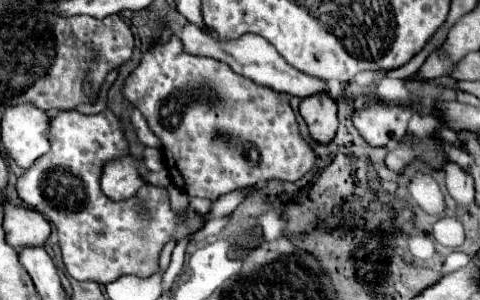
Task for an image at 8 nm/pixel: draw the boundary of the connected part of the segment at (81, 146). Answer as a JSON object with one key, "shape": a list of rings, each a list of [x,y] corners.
{"shape":[[[64,110],[64,112],[56,114],[50,120],[50,144],[52,144],[50,152],[46,156],[42,156],[42,160],[38,160],[38,164],[34,164],[34,168],[26,170],[18,178],[18,184],[16,184],[18,196],[24,200],[24,204],[28,204],[30,208],[44,214],[56,226],[58,244],[60,244],[68,274],[74,280],[80,280],[80,282],[92,280],[96,284],[108,284],[124,274],[136,274],[136,276],[148,278],[148,276],[160,272],[158,258],[160,258],[162,248],[170,240],[178,242],[182,238],[194,238],[194,234],[204,228],[202,216],[198,212],[194,212],[192,206],[188,206],[184,212],[174,212],[170,208],[168,190],[162,186],[144,184],[138,190],[136,198],[126,200],[126,202],[112,202],[110,198],[106,198],[102,194],[100,176],[102,176],[104,164],[108,160],[124,158],[130,152],[120,116],[114,114],[114,126],[112,126],[110,120],[106,118],[106,114],[114,114],[114,112],[104,110],[100,114],[80,114],[74,110]]]}

